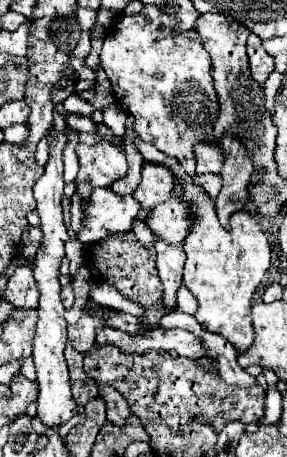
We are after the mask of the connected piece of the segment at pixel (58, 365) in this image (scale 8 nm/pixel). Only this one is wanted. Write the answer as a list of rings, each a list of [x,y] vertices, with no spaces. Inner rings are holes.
[[[68,130],[60,136],[46,134],[50,142],[50,160],[46,164],[46,172],[42,178],[34,184],[34,198],[38,202],[38,216],[40,216],[40,230],[42,230],[42,242],[38,248],[38,254],[34,258],[34,280],[40,292],[38,300],[38,328],[34,336],[34,362],[36,362],[36,376],[40,394],[36,400],[38,406],[38,418],[44,426],[62,426],[68,422],[76,412],[78,404],[74,402],[70,394],[70,378],[68,378],[68,366],[64,360],[64,346],[66,346],[66,318],[64,318],[64,304],[60,298],[60,282],[58,282],[58,268],[64,256],[64,242],[70,238],[62,220],[62,198],[64,198],[64,180],[62,180],[62,148],[66,144]]]

